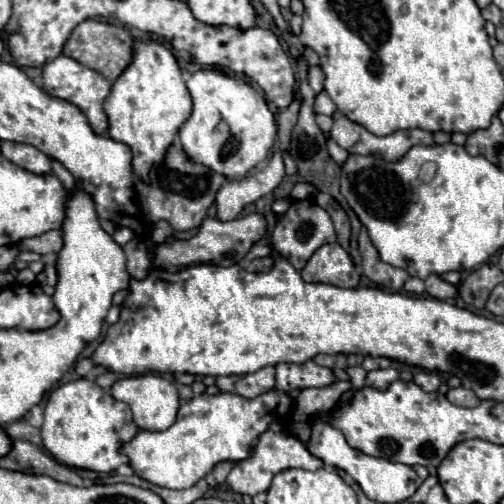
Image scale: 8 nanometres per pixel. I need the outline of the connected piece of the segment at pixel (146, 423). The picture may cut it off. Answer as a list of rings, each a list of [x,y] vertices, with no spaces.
[[[141,374],[141,376],[129,376],[121,378],[111,386],[111,396],[115,400],[121,400],[129,404],[133,412],[133,422],[143,428],[143,430],[165,430],[173,424],[177,418],[177,408],[179,408],[179,392],[173,382],[167,382],[161,376],[155,374]]]

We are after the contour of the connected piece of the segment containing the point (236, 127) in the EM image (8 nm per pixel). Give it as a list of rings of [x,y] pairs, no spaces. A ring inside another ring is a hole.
[[[197,70],[187,80],[187,88],[193,98],[193,112],[179,130],[179,142],[189,160],[211,168],[225,178],[235,178],[247,176],[251,168],[269,156],[275,144],[277,126],[265,98],[257,90],[221,70]]]

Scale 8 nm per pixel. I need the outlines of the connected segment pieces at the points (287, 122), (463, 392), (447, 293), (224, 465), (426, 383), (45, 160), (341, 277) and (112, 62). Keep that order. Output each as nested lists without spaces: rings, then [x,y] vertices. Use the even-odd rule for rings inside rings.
[[[299,94],[295,96],[293,104],[289,108],[285,108],[279,118],[277,118],[277,126],[279,126],[279,144],[281,144],[281,150],[287,150],[289,146],[289,136],[291,136],[291,130],[293,130],[293,124],[297,122],[297,112],[299,112],[299,106],[301,106],[301,98]]]
[[[451,388],[447,392],[447,400],[457,406],[477,406],[481,400],[467,388]]]
[[[431,274],[425,280],[425,292],[433,298],[445,300],[445,298],[457,298],[457,288],[453,284],[447,284],[445,280],[441,280],[437,274]]]
[[[219,462],[207,476],[205,476],[205,480],[207,480],[207,484],[209,486],[217,486],[217,484],[221,484],[223,480],[225,480],[225,476],[231,472],[231,468],[233,468],[233,464],[235,462]]]
[[[417,372],[413,376],[413,382],[417,386],[421,386],[425,392],[435,392],[439,388],[439,384],[441,384],[441,378],[439,378],[437,372]]]
[[[1,142],[1,154],[17,164],[23,170],[35,172],[35,174],[49,174],[51,172],[51,160],[41,150],[29,146],[29,144],[17,144],[17,142]]]
[[[339,242],[323,244],[301,270],[305,282],[325,282],[341,288],[355,288],[359,284],[359,274],[355,272],[353,260]]]
[[[85,20],[71,32],[69,40],[65,42],[63,54],[71,56],[77,62],[81,62],[83,66],[103,74],[109,82],[115,82],[119,78],[119,74],[133,60],[133,44],[135,44],[135,40],[133,40],[133,36],[131,36],[131,32],[127,28],[105,24],[105,22],[97,22],[97,20]]]

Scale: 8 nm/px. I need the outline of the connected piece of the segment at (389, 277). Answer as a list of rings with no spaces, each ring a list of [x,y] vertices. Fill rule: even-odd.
[[[361,228],[361,232],[359,232],[359,252],[363,258],[363,274],[369,280],[373,280],[377,286],[383,286],[391,292],[399,292],[403,288],[405,280],[409,278],[409,273],[379,260],[377,250],[373,248],[365,228]]]

